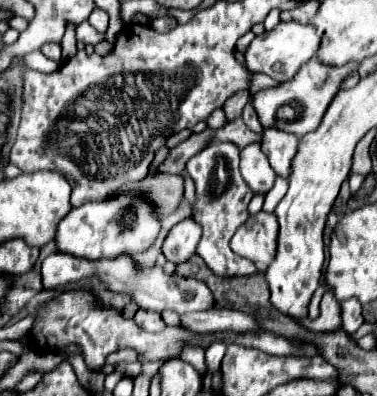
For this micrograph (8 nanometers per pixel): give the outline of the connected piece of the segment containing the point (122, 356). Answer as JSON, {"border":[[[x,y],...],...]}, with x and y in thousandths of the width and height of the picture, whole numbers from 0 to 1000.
{"border":[[[313,881],[313,886],[302,886],[297,896],[281,902],[286,922],[318,917],[318,912],[361,912],[361,886],[355,881]]]}

